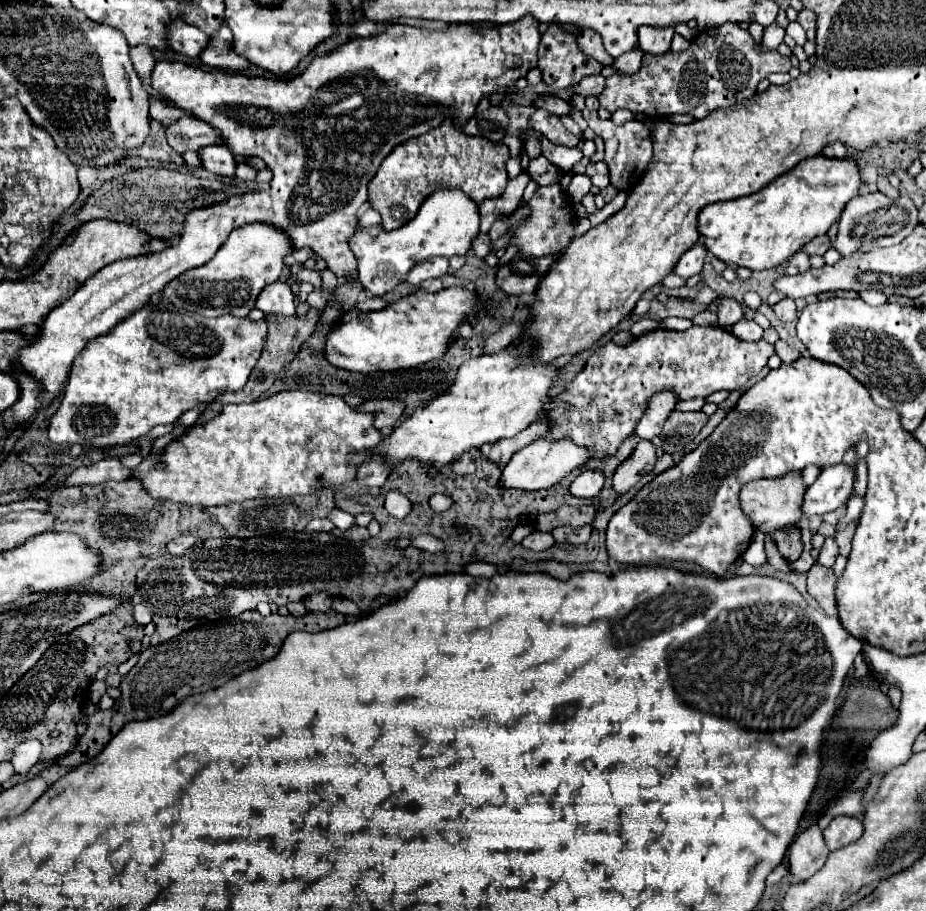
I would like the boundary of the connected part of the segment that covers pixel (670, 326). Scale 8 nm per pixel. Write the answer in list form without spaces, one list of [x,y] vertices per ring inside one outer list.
[[[668,317],[663,319],[664,328],[667,330],[684,331],[693,327],[691,319]]]

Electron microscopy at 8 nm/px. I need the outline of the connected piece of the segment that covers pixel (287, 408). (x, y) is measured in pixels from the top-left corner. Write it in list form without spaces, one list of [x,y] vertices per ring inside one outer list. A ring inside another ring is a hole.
[[[284,390],[252,404],[224,406],[216,418],[190,428],[180,440],[168,444],[160,456],[144,458],[134,470],[134,478],[140,480],[154,498],[196,506],[220,506],[228,502],[244,502],[248,498],[306,496],[318,488],[330,488],[354,480],[358,466],[372,458],[372,450],[382,438],[384,434],[374,428],[374,414],[348,406],[342,396]],[[156,462],[164,462],[166,468],[158,470]]]

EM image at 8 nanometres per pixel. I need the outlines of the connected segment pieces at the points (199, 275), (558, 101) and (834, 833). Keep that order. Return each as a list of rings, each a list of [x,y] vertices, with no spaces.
[[[250,222],[246,226],[236,228],[218,248],[218,252],[210,262],[174,278],[174,282],[170,282],[170,286],[166,286],[162,294],[174,306],[184,308],[188,312],[198,312],[202,316],[212,316],[212,318],[222,314],[248,316],[262,288],[280,278],[286,266],[284,258],[292,250],[294,244],[284,230],[278,230],[276,226],[264,222]]]
[[[546,96],[542,100],[536,100],[536,108],[544,108],[550,114],[556,114],[556,116],[568,116],[570,110],[572,110],[572,106],[558,96]]]
[[[836,816],[830,826],[824,830],[824,838],[826,838],[826,846],[830,850],[838,850],[842,846],[852,844],[854,840],[858,840],[862,836],[864,828],[862,828],[862,820],[854,818],[854,816]]]

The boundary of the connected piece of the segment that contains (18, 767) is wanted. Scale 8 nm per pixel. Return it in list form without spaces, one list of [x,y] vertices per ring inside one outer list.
[[[26,740],[26,742],[16,746],[10,762],[14,764],[14,770],[20,776],[26,776],[32,770],[32,766],[38,762],[40,752],[42,752],[42,744],[38,740]]]

